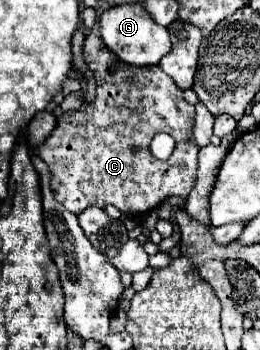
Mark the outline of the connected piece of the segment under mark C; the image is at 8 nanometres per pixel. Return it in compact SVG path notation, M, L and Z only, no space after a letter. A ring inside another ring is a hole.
M93 33L85 37L83 59L97 81L97 95L93 103L85 103L77 111L63 113L57 119L57 127L53 129L53 133L35 149L35 153L47 163L51 171L51 191L55 199L75 215L91 205L97 205L101 209L107 205L115 205L125 215L143 215L171 195L187 197L197 181L199 149L195 147L195 143L191 143L195 107L183 99L183 91L179 91L173 79L157 65L123 67L123 63L115 63L115 57ZM155 133L169 133L177 141L177 147L167 161L159 161L149 153L149 143Z

